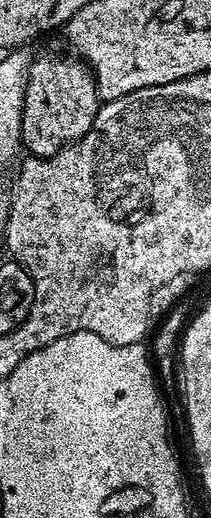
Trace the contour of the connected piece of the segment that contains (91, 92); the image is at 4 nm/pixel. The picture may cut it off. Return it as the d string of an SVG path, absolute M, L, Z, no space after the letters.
M43 54L40 58L32 57L27 68L27 87L25 88L25 100L23 101L23 137L21 139L22 145L27 146L26 153L36 158L52 158L53 155L63 149L72 140L85 136L90 132L93 120L97 116L101 99L99 97L99 90L95 87L95 75L91 73L90 69L78 57L70 56L71 58L62 58L59 54Z

